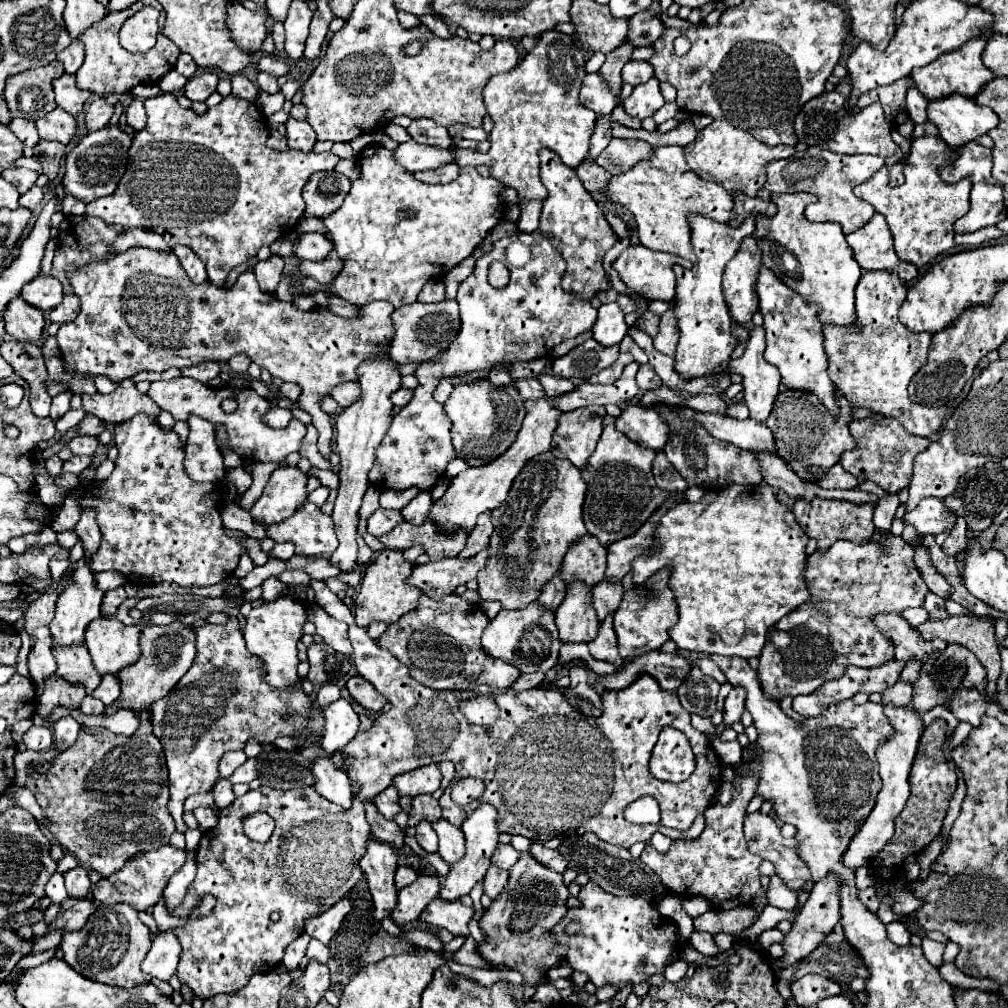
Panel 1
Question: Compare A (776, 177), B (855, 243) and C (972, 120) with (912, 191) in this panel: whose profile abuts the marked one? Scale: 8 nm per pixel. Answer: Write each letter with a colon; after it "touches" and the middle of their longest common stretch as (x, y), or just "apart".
A: touches (862, 198)
B: touches (893, 243)
C: touches (947, 143)

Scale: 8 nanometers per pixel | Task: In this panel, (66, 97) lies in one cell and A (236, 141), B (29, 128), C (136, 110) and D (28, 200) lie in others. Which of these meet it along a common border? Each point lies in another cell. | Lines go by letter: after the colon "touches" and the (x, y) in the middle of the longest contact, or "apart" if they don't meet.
A: apart
B: apart
C: apart
D: apart

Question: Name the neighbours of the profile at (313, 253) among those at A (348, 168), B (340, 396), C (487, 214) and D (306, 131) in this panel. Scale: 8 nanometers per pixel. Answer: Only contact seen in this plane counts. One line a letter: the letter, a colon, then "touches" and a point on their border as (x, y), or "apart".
A: apart
B: apart
C: touches (331, 242)
D: apart

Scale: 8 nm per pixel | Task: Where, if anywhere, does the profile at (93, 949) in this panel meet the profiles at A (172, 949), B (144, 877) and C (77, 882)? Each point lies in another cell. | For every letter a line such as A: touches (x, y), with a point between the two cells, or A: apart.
A: touches (144, 958)
B: touches (120, 902)
C: apart

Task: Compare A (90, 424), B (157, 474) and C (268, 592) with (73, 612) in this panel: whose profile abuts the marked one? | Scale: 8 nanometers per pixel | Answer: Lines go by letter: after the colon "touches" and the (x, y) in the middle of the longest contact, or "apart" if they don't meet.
A: apart
B: touches (89, 567)
C: apart

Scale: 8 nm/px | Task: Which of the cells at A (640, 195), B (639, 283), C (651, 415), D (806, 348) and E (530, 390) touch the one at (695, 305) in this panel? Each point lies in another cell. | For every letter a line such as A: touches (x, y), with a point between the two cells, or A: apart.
A: touches (690, 228)
B: touches (675, 276)
C: apart
D: apart
E: apart

